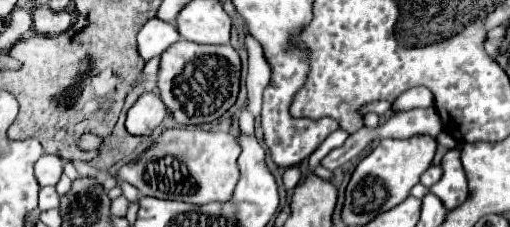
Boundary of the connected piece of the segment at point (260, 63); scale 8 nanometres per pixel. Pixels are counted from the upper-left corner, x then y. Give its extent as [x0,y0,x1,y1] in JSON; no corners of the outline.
[245,35,271,117]

